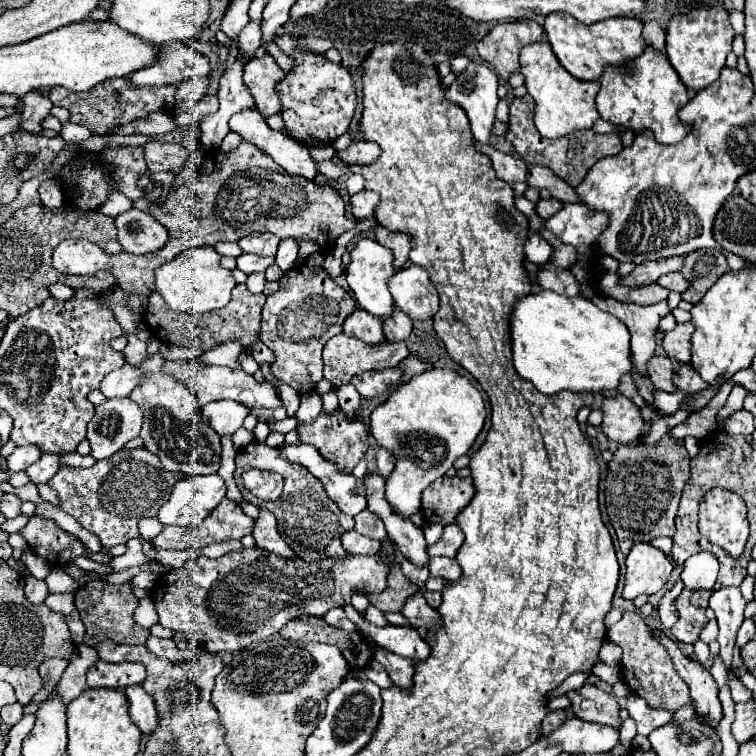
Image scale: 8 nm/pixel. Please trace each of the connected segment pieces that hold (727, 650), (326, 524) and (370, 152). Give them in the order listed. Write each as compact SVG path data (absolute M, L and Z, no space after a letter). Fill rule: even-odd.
M720 588L714 590L710 596L710 608L716 614L720 632L718 632L718 642L720 642L720 654L730 668L732 662L732 648L736 642L736 632L744 622L744 608L746 600L740 592L740 588Z
M254 440L248 446L240 448L238 456L236 456L236 472L234 472L236 484L244 492L244 498L248 502L252 502L256 506L266 506L264 502L256 500L250 492L246 492L244 486L242 486L240 476L242 476L242 472L246 472L250 468L272 470L272 472L278 472L284 478L282 514L276 514L276 520L278 520L278 530L280 530L282 538L296 552L298 558L302 558L304 562L316 562L320 558L340 558L340 556L346 558L348 556L348 552L342 550L340 536L354 528L354 520L340 512L340 508L328 498L328 494L324 494L322 482L318 478L314 478L312 472L306 470L306 466L292 464L290 460L282 458L276 448L270 448L264 442L256 442Z
M356 140L348 150L336 152L344 164L372 164L380 156L380 146L368 140Z

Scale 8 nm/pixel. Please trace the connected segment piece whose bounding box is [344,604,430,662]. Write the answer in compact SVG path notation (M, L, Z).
M348 604L344 606L344 612L346 616L358 624L360 632L368 638L372 638L378 646L386 648L388 652L392 654L398 654L398 656L404 656L408 660L426 660L428 654L430 654L430 646L426 644L426 640L420 638L420 634L414 630L414 628L408 628L408 626L384 626L384 628L378 628L366 620L360 618L360 612Z

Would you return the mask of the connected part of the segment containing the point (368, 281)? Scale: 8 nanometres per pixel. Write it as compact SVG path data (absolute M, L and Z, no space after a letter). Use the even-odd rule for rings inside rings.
M362 238L356 244L356 248L352 250L352 262L346 268L346 272L348 272L346 280L354 292L358 306L362 310L370 312L372 316L388 318L388 314L392 314L392 310L394 310L392 294L388 294L388 278L392 278L392 274L396 274L396 268L392 266L392 250L380 246L376 240Z

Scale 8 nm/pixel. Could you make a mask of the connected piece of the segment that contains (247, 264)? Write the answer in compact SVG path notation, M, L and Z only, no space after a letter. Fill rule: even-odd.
M240 254L236 262L242 272L252 274L252 272L264 272L272 264L272 258L260 258L256 254Z

